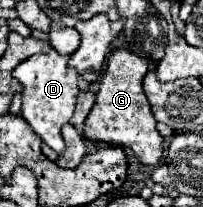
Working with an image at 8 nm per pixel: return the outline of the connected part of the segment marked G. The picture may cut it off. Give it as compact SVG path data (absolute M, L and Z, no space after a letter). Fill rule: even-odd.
M115 49L99 81L97 101L85 119L83 135L93 141L105 141L119 147L129 147L145 165L157 165L163 157L163 137L155 129L157 121L143 93L141 81L149 71L149 59L143 59L127 49Z

